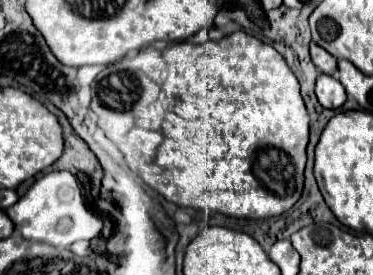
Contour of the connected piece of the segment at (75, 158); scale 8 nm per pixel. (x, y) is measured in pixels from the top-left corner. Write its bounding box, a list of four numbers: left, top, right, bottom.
[44,102,102,196]

